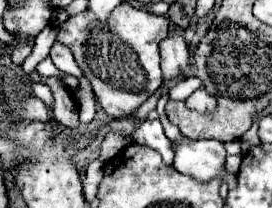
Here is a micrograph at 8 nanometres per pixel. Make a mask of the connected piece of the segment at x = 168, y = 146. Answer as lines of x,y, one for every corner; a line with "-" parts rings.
146,120
146,122
142,122
142,124
138,126
138,130
134,132
134,142
158,150
158,152
162,154
164,162
166,162
168,166
172,166
172,158
174,158
172,142
166,138
160,120

